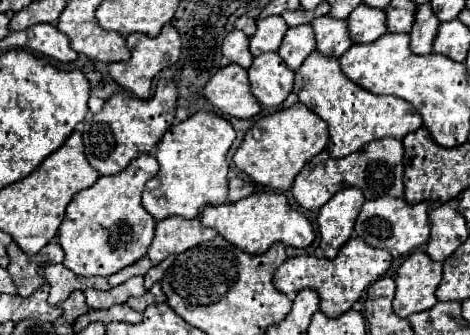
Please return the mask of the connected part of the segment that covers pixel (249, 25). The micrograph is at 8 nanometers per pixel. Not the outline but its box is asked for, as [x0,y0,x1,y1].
[235,16,257,36]

